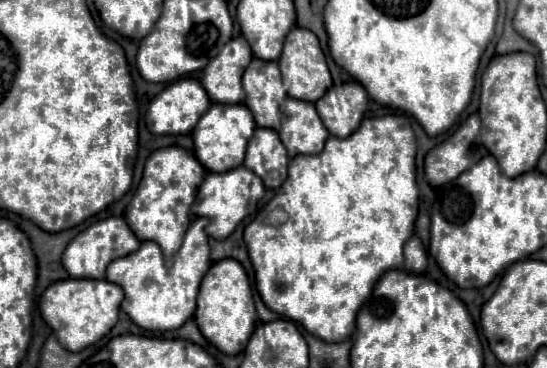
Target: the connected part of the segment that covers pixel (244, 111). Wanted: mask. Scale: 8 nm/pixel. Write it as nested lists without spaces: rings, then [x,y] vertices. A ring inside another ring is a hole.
[[[211,104],[209,110],[199,118],[195,130],[193,130],[193,142],[195,142],[195,156],[201,162],[201,166],[209,172],[225,172],[233,170],[243,164],[245,158],[245,146],[249,138],[253,136],[255,122],[253,114],[249,114],[249,108],[245,104]]]

